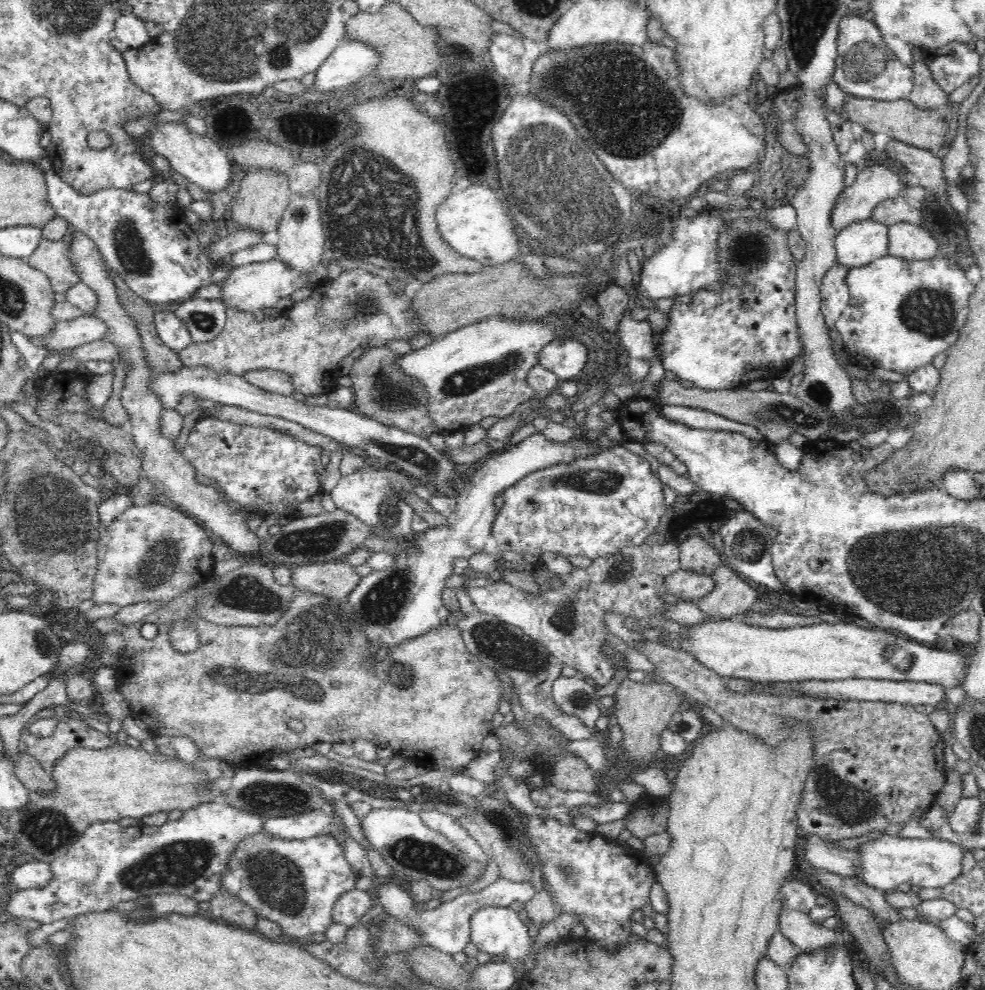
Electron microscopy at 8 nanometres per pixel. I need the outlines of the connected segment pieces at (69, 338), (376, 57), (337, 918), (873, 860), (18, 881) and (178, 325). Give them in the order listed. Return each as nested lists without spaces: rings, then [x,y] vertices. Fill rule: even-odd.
[[[84,314],[72,320],[56,321],[51,333],[34,339],[44,348],[52,350],[73,349],[77,346],[105,338],[108,327],[103,320]]]
[[[357,40],[344,41],[316,70],[313,88],[317,92],[332,91],[362,82],[380,64],[380,54]]]
[[[348,890],[338,897],[333,907],[333,922],[346,925],[348,928],[360,923],[361,918],[372,909],[377,902],[371,892]]]
[[[880,835],[878,838],[861,844],[857,848],[859,854],[860,879],[864,884],[885,894],[894,892],[901,884],[909,884],[913,889],[936,889],[954,882],[958,876],[962,876],[962,857],[964,848],[950,841],[940,838],[902,838],[898,835]]]
[[[26,859],[10,873],[10,882],[16,890],[44,888],[50,884],[52,878],[54,875],[52,875],[49,863],[33,859]]]
[[[173,311],[155,312],[154,324],[162,342],[172,350],[186,348],[193,341],[188,327]]]

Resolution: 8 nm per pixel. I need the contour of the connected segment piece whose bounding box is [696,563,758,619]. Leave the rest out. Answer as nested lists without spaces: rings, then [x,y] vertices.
[[[721,564],[711,577],[715,582],[713,591],[696,600],[704,614],[720,619],[736,619],[758,601],[758,592],[727,564]]]

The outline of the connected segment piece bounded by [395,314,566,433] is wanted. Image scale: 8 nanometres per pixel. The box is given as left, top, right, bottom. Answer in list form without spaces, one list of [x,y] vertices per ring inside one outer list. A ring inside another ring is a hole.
[[[566,314],[549,316],[534,322],[516,322],[505,316],[492,316],[478,324],[461,327],[441,338],[436,338],[423,348],[415,348],[410,354],[399,355],[395,363],[406,376],[415,378],[428,392],[428,417],[440,433],[463,431],[486,417],[500,419],[513,414],[520,405],[535,400],[538,394],[528,383],[531,368],[538,364],[537,356],[542,347],[554,339],[564,339],[562,326],[566,324]]]

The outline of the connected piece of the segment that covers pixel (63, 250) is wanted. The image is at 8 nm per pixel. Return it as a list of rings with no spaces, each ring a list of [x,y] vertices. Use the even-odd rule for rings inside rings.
[[[42,239],[26,261],[32,268],[46,274],[53,292],[66,292],[71,286],[79,283],[79,276],[69,259],[66,239]]]

